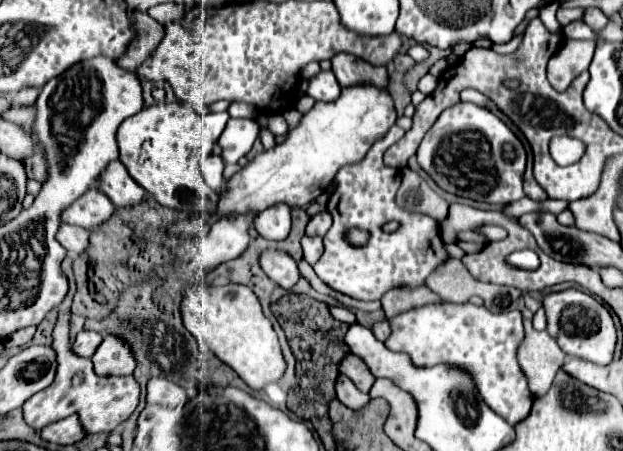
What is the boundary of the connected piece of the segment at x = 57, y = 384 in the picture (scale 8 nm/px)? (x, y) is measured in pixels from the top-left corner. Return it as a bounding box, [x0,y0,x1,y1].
[23,313,139,433]

